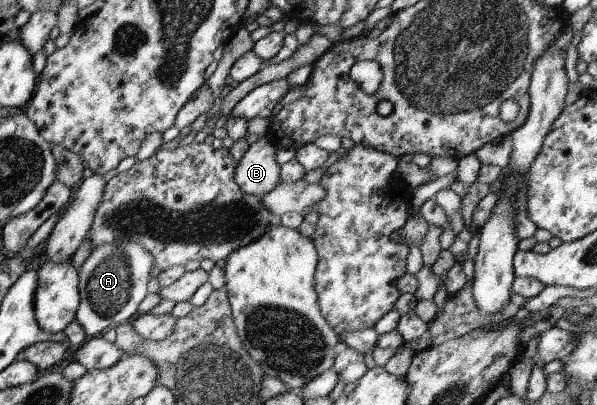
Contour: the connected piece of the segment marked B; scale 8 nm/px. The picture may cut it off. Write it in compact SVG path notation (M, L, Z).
M263 137L248 146L241 159L237 160L234 171L234 180L241 193L261 198L280 182L280 166L275 162L275 152L276 149Z

